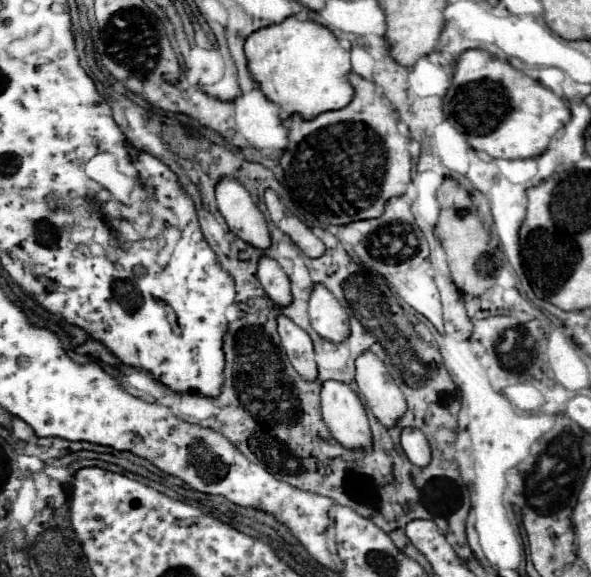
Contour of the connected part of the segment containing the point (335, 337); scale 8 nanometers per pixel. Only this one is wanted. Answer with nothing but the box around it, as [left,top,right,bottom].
[308,283,348,343]

